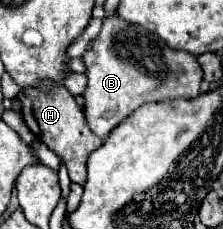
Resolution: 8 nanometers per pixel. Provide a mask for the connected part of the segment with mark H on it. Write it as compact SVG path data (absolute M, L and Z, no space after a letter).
M60 84L60 86L52 86L52 90L44 90L44 86L32 86L28 90L20 90L16 94L16 100L20 100L24 122L34 132L34 136L40 142L44 142L52 152L62 156L62 162L68 168L72 182L84 184L86 160L102 144L102 140L90 132L84 112L76 104L74 96L64 88L64 84Z

